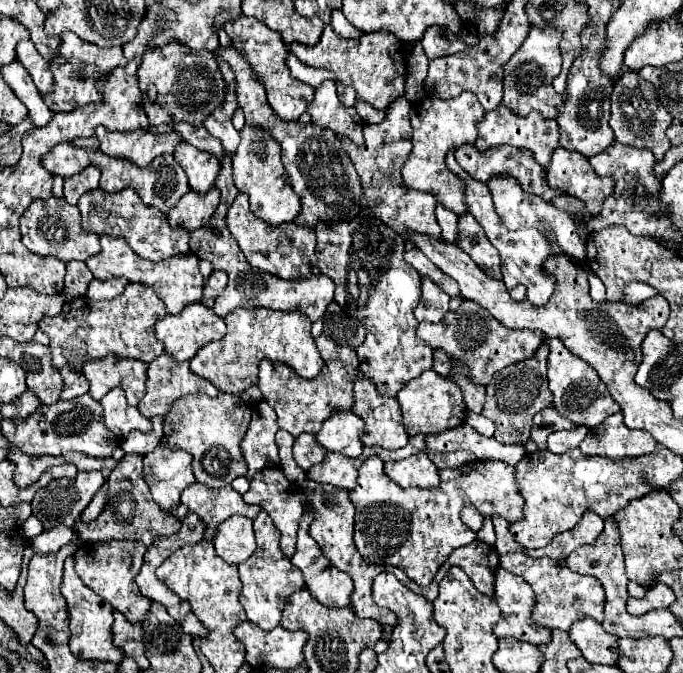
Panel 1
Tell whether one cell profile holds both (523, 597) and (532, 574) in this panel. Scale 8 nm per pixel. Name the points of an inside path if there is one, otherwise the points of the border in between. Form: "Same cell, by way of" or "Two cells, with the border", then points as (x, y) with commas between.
Two cells, with the border (505, 568), (511, 574), (523, 578), (531, 586), (535, 599), (535, 607), (532, 609), (531, 616), (535, 623)

